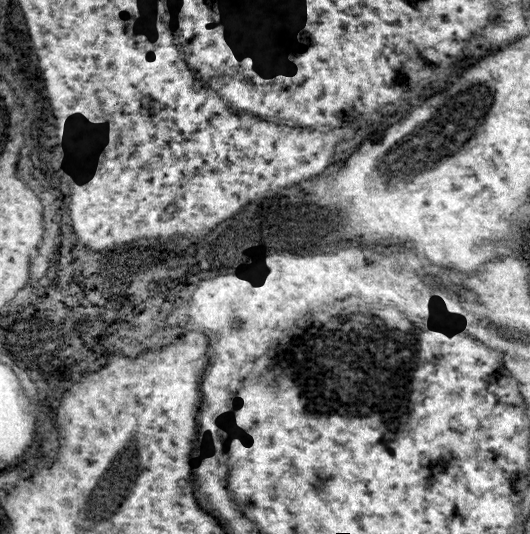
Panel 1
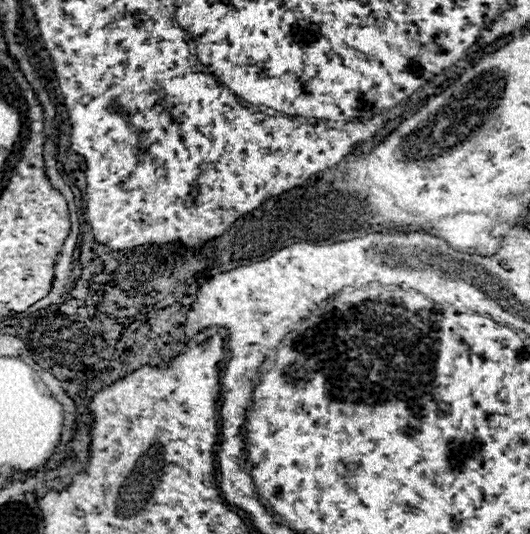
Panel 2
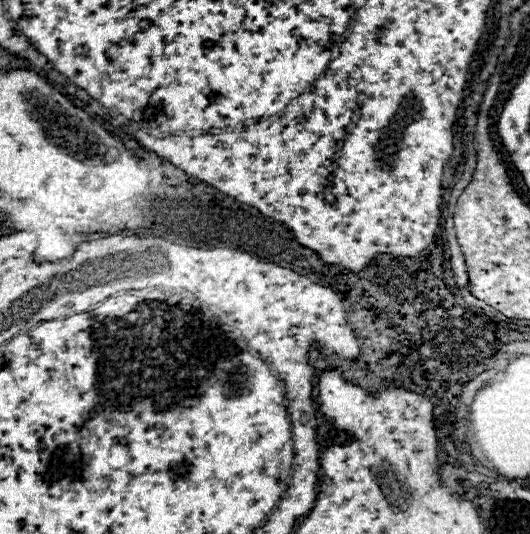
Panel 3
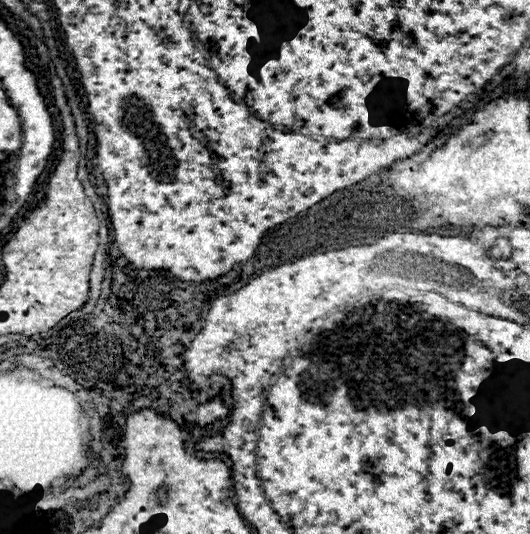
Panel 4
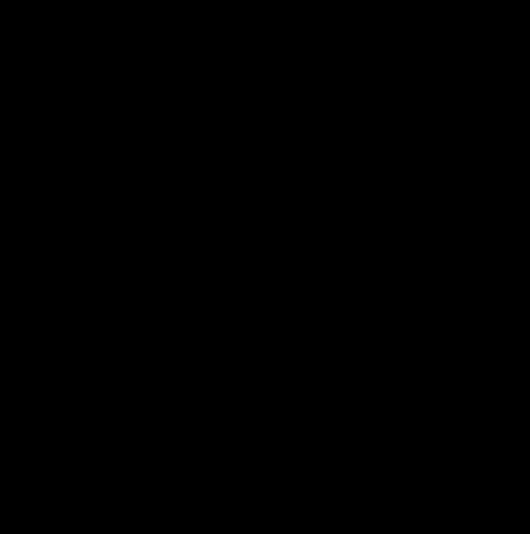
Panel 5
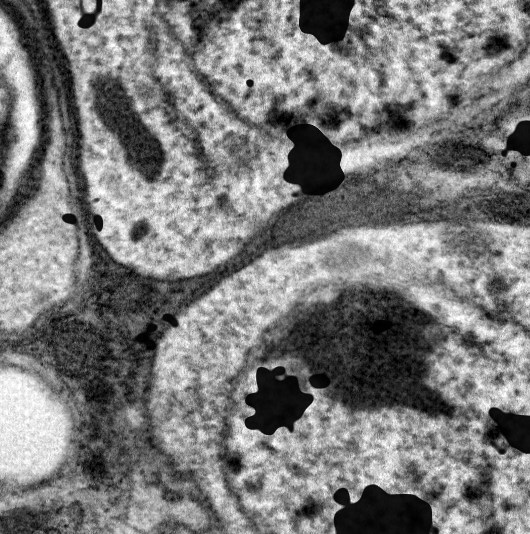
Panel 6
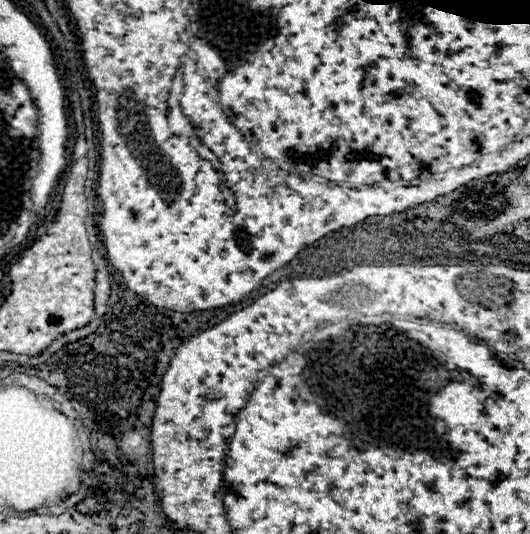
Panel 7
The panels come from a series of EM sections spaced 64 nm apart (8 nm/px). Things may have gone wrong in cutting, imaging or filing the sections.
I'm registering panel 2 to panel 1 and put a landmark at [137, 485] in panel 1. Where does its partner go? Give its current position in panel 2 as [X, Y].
[164, 482]

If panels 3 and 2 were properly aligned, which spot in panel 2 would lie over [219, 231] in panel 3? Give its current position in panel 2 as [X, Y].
[308, 223]

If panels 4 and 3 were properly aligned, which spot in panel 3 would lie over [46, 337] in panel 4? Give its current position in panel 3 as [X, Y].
[505, 326]

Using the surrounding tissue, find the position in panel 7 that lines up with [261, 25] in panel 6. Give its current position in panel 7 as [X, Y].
[289, 60]

